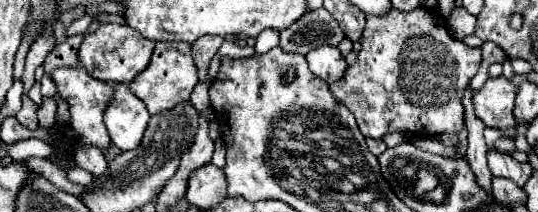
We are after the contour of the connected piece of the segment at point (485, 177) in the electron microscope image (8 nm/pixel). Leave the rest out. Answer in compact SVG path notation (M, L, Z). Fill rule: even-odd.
M467 89L465 93L465 123L467 123L467 131L469 131L469 149L467 149L467 159L469 159L469 165L473 169L473 173L477 175L477 183L481 183L481 187L487 187L487 191L491 191L489 183L491 183L491 173L489 173L489 167L487 167L487 145L485 145L485 139L483 139L483 129L485 125L475 117L473 113L473 103L471 103L471 91Z

